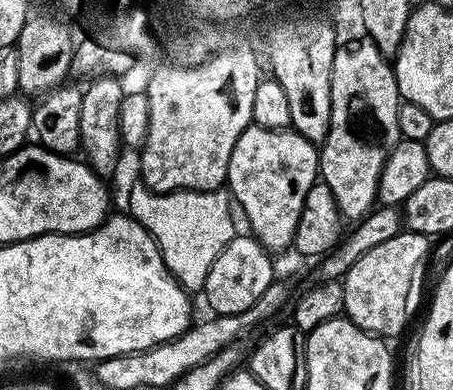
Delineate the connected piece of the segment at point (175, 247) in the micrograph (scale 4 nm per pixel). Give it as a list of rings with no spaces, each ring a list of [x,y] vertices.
[[[136,183],[127,197],[130,216],[135,218],[157,243],[169,271],[188,291],[202,290],[209,267],[221,255],[231,238],[236,236],[231,218],[233,201],[226,192],[202,193],[196,189],[181,189],[177,193],[155,193],[142,183]]]

